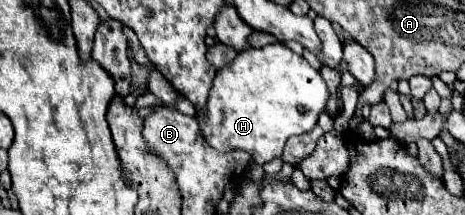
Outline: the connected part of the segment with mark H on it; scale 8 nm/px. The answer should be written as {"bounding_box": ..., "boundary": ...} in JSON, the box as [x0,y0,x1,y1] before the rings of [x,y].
{"bounding_box":[198,43,330,165],"boundary":[[[284,43],[264,49],[246,49],[216,73],[208,95],[206,117],[198,115],[204,139],[218,151],[244,149],[258,165],[282,157],[282,149],[292,135],[314,129],[320,113],[326,111],[330,91],[320,75],[302,55],[296,55]]]}

